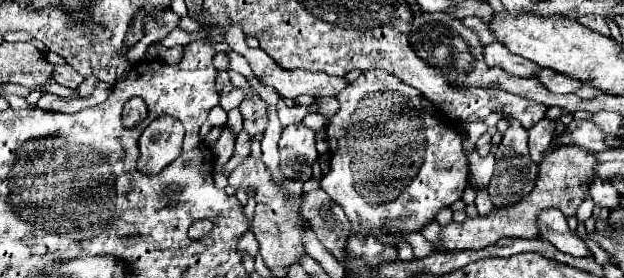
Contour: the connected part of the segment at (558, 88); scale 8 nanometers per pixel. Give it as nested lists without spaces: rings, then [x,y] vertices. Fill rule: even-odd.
[[[541,70],[539,80],[553,94],[569,94],[569,92],[577,92],[579,88],[587,86],[587,82],[575,82],[575,78],[567,78],[563,74],[551,74],[551,70]]]

